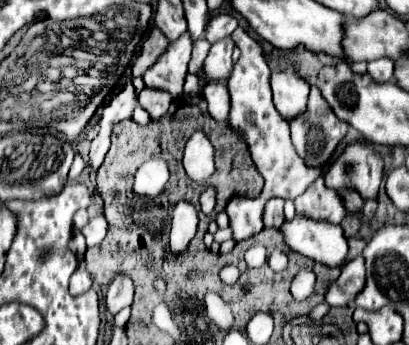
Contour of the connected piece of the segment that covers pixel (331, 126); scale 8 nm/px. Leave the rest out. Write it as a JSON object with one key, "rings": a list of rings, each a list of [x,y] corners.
{"rings":[[[310,88],[310,96],[308,96],[308,106],[304,110],[304,114],[300,114],[300,118],[294,118],[290,122],[290,130],[292,130],[292,142],[296,152],[306,160],[306,164],[310,166],[326,166],[338,146],[338,142],[346,136],[346,122],[340,122],[340,118],[336,118],[336,114],[332,112],[332,108],[328,106],[328,102],[324,100],[324,96],[320,94],[318,88]]]}

